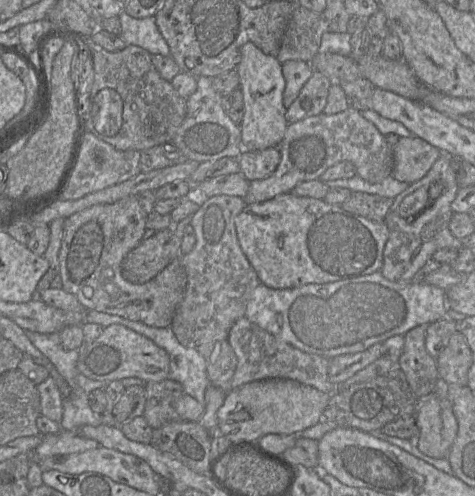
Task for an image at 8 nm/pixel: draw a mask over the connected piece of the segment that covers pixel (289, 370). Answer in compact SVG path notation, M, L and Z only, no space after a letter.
M246 316L237 320L232 326L228 342L236 354L237 367L231 381L219 387L225 393L244 384L267 379L290 379L328 394L334 393L338 387L328 377L331 359L293 347L251 322Z

